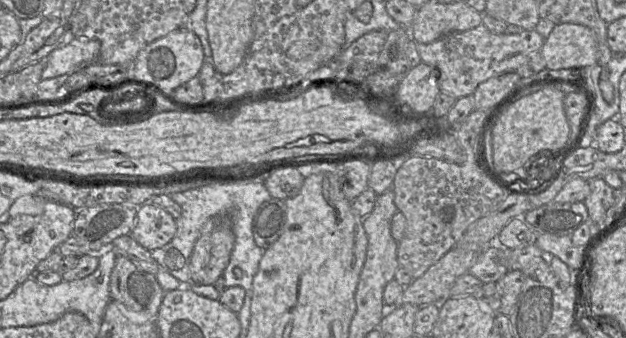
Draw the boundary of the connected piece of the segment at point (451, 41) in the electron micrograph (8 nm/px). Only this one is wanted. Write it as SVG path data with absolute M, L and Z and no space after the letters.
M482 23L467 31L448 33L428 44L417 43L417 50L421 62L433 67L437 71L441 93L446 93L459 99L472 95L481 83L493 76L504 72L516 71L530 55L541 50L544 41L545 38L535 29L523 30L517 34L496 34L491 32Z

